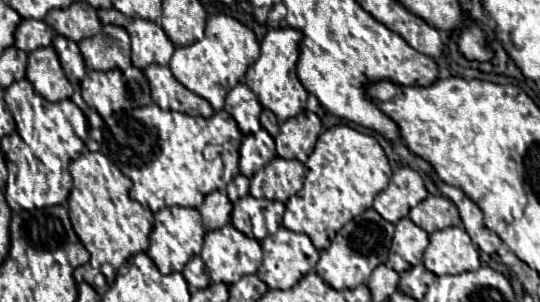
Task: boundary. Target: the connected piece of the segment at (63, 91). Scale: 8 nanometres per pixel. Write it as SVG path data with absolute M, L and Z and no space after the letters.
M52 46L38 48L36 52L28 54L26 78L32 82L34 90L48 102L66 100L74 92L72 84L64 76L64 70L62 70L56 50Z

